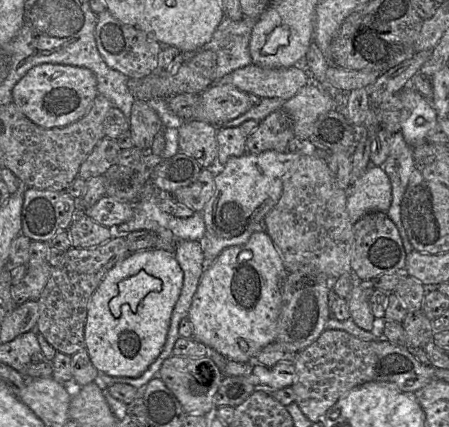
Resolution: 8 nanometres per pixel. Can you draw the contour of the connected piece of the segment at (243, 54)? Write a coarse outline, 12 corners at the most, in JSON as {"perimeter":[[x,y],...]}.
{"perimeter":[[225,16],[200,51],[217,55],[214,80],[252,63],[255,21]]}

